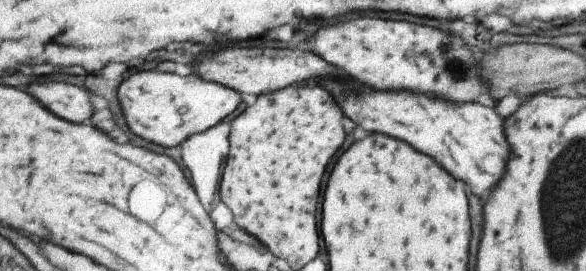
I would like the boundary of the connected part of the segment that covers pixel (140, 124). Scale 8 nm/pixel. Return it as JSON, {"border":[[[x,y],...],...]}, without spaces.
{"border":[[[139,71],[129,75],[114,91],[126,128],[146,142],[170,148],[187,137],[201,133],[236,114],[243,107],[239,93],[227,85],[205,81],[199,75],[173,75],[159,71]]]}

